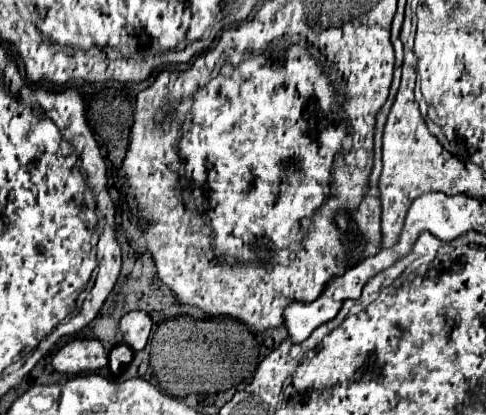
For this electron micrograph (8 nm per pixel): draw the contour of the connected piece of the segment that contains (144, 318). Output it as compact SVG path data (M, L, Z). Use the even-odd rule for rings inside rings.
M135 310L135 312L125 314L125 316L121 318L121 334L123 334L123 338L125 338L125 344L127 344L131 350L135 350L135 352L143 350L145 344L147 344L151 326L153 326L153 322L151 322L151 318L149 318L147 312Z

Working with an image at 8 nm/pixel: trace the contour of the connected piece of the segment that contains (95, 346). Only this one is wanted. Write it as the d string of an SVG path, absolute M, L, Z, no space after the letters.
M73 340L53 356L53 368L65 374L97 372L109 362L109 352L99 340Z

